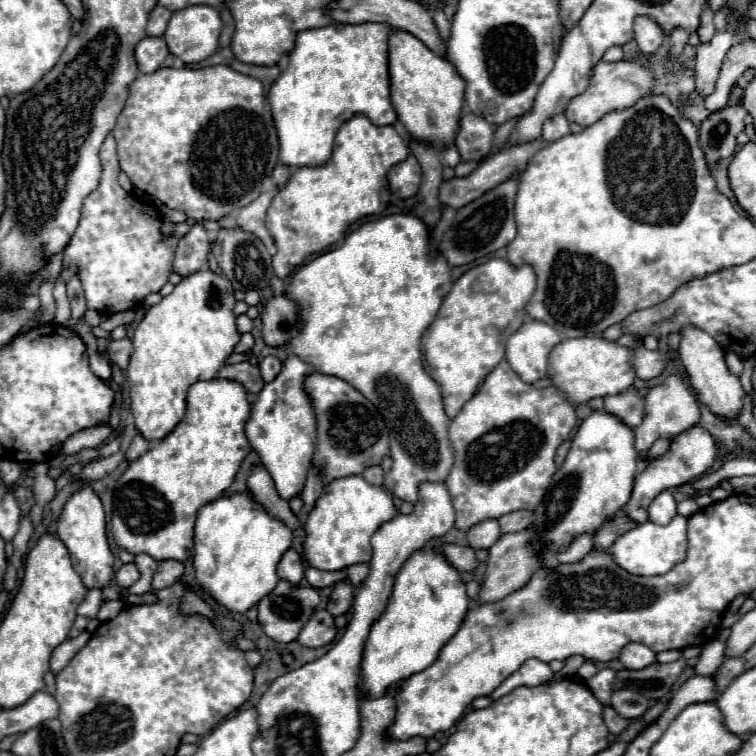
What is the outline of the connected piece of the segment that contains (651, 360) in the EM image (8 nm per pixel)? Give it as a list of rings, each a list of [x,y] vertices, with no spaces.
[[[640,346],[640,348],[634,350],[632,364],[634,364],[634,370],[636,370],[638,378],[642,378],[642,380],[658,378],[664,372],[664,368],[668,366],[668,362],[670,362],[670,356],[664,354],[664,352],[660,352],[660,350],[650,352],[644,346]]]

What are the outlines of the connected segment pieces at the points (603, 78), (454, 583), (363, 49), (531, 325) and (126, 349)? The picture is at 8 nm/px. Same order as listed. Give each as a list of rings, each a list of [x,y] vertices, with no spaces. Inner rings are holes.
[[[600,60],[594,68],[588,88],[580,96],[576,96],[568,102],[564,114],[570,122],[576,122],[584,128],[592,126],[594,122],[598,122],[604,114],[608,114],[612,110],[626,110],[628,106],[634,106],[640,98],[644,98],[652,92],[654,84],[656,84],[656,78],[654,78],[652,70],[644,68],[636,60],[618,60],[618,62]]]
[[[434,544],[416,550],[396,574],[384,614],[372,624],[362,658],[360,688],[366,690],[370,698],[380,698],[388,686],[428,668],[436,660],[440,646],[460,628],[468,606],[466,584],[444,554],[440,554]]]
[[[330,24],[324,28],[312,28],[298,32],[296,46],[290,52],[288,68],[272,84],[268,102],[272,108],[274,126],[278,130],[280,154],[278,160],[284,166],[324,166],[332,156],[336,130],[352,116],[364,114],[376,126],[396,122],[396,110],[390,102],[388,82],[388,36],[392,28],[386,24]]]
[[[524,322],[506,342],[506,360],[528,384],[548,374],[548,356],[562,336],[546,322]]]
[[[122,338],[122,340],[112,340],[112,342],[108,342],[108,354],[110,354],[112,362],[114,362],[122,372],[128,368],[130,350],[132,350],[130,338]]]

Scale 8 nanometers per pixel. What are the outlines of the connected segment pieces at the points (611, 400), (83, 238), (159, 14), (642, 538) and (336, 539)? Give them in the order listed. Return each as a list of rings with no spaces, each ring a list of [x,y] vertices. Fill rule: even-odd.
[[[628,388],[622,394],[606,396],[604,410],[622,418],[630,428],[636,428],[644,418],[644,396],[636,388]]]
[[[108,134],[102,144],[100,160],[104,168],[100,186],[84,198],[80,224],[64,250],[64,268],[78,268],[88,308],[110,316],[138,308],[148,294],[160,292],[172,272],[178,238],[170,236],[170,240],[164,240],[160,234],[162,218],[158,210],[118,186],[120,166],[112,134]]]
[[[156,6],[152,12],[150,12],[150,20],[148,20],[148,36],[162,36],[166,26],[168,26],[168,20],[170,20],[172,12],[164,6]]]
[[[676,514],[666,526],[654,524],[654,522],[642,522],[636,528],[624,532],[612,546],[610,546],[610,554],[614,556],[616,564],[620,568],[624,568],[630,574],[636,576],[656,576],[656,574],[666,574],[668,570],[672,570],[672,566],[676,566],[678,562],[684,560],[686,548],[688,548],[688,540],[686,540],[686,520],[684,516]]]
[[[362,476],[336,478],[326,484],[322,496],[308,512],[304,522],[304,558],[318,570],[344,570],[360,562],[370,562],[372,534],[398,514],[394,500],[382,486],[368,484]]]

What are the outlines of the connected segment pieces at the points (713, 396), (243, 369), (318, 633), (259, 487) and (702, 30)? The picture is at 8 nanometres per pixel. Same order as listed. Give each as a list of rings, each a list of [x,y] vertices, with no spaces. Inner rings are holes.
[[[684,326],[684,330],[680,332],[680,346],[678,346],[678,356],[682,366],[686,368],[688,380],[700,400],[700,404],[708,406],[708,410],[724,422],[732,422],[736,420],[736,416],[740,414],[742,406],[744,406],[744,390],[740,384],[740,378],[734,376],[724,360],[724,350],[720,350],[718,342],[706,334],[704,330],[696,330],[696,326]]]
[[[240,362],[240,364],[234,364],[234,366],[222,366],[218,376],[240,382],[248,392],[260,392],[262,386],[264,386],[264,380],[260,376],[258,366],[254,366],[250,362]]]
[[[314,610],[312,618],[306,622],[304,630],[298,634],[298,642],[308,648],[318,648],[326,646],[334,640],[336,636],[336,626],[334,626],[334,616],[328,614],[328,610]]]
[[[262,466],[254,468],[254,472],[248,478],[248,488],[256,496],[256,500],[266,508],[266,512],[270,512],[272,516],[284,520],[292,530],[302,528],[300,520],[292,514],[292,510],[288,506],[288,500],[282,500],[278,496],[278,492],[274,490],[274,482],[272,482],[270,474],[266,472],[266,468],[262,468]]]
[[[706,2],[706,4],[704,4],[704,10],[702,10],[700,26],[698,26],[698,36],[700,36],[702,42],[708,42],[708,40],[714,36],[714,32],[716,32],[716,28],[714,28],[714,24],[712,24],[712,16],[714,16],[714,12],[712,12],[710,4]]]

